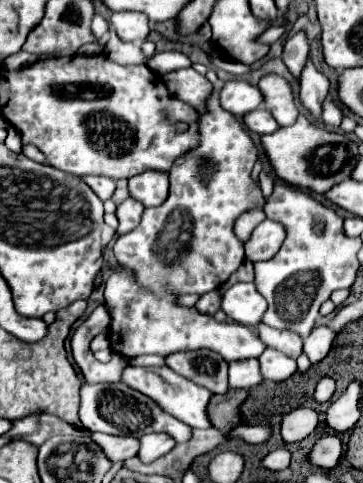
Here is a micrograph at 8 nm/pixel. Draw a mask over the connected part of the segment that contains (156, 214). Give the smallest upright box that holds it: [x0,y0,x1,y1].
[115,88,265,294]

